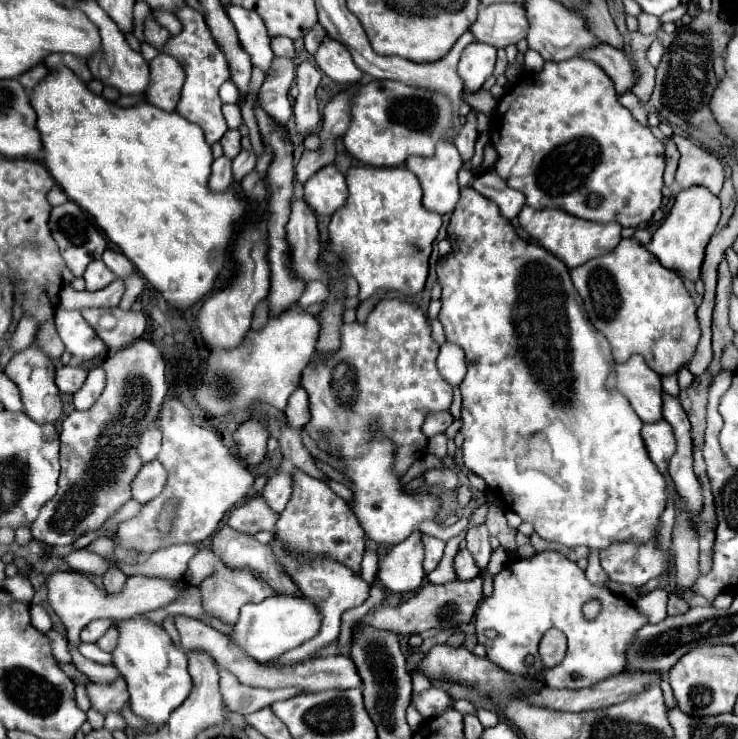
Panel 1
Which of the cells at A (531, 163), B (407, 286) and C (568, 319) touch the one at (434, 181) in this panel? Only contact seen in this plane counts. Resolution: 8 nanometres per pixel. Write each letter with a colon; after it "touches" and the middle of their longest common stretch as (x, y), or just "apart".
A: apart
B: touches (422, 191)
C: touches (457, 200)

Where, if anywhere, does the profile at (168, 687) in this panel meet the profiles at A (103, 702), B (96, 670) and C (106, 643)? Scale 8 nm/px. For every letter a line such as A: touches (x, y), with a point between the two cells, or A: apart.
A: touches (126, 687)
B: touches (117, 670)
C: touches (118, 637)

